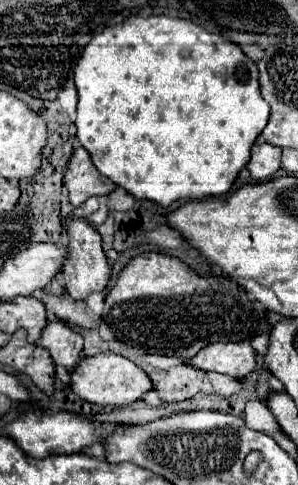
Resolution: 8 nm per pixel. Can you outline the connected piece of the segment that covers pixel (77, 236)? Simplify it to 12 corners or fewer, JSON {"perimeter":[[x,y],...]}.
{"perimeter":[[65,220],[65,290],[73,300],[103,292],[111,266],[85,220]]}

